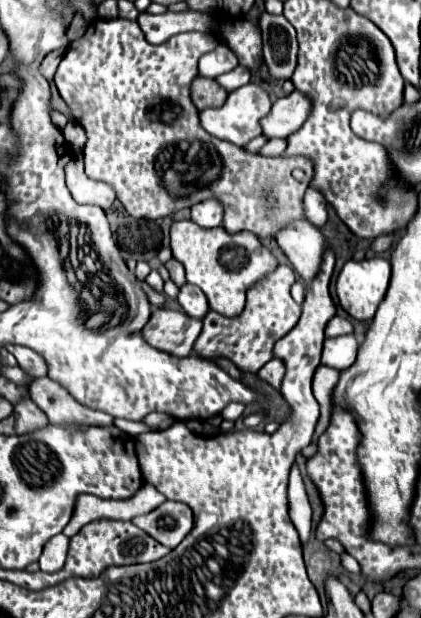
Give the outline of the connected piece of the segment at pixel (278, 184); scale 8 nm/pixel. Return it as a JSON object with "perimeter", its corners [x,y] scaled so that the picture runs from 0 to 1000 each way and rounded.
{"perimeter":[[[230,29],[211,36],[197,61],[169,68],[135,110],[131,136],[178,194],[207,214],[197,243],[202,282],[264,298],[278,324],[287,324],[316,353],[373,356],[430,337],[454,337],[468,327],[515,320],[530,330],[530,369],[544,379],[591,372],[615,385],[648,385],[696,356],[729,356],[720,317],[748,282],[743,259],[729,252],[620,252],[615,246],[591,246],[553,230],[511,223],[477,207],[473,178],[454,162],[454,133],[468,123],[473,94],[515,74],[515,58],[482,52],[435,52],[363,74],[316,32]]]}

